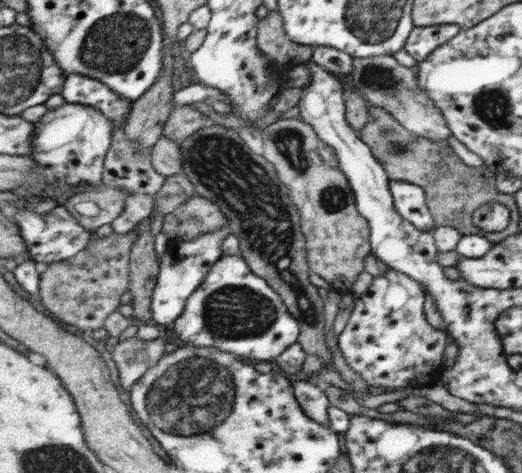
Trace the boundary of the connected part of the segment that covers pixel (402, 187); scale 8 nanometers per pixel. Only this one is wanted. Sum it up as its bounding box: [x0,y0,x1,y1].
[391,181,433,232]

